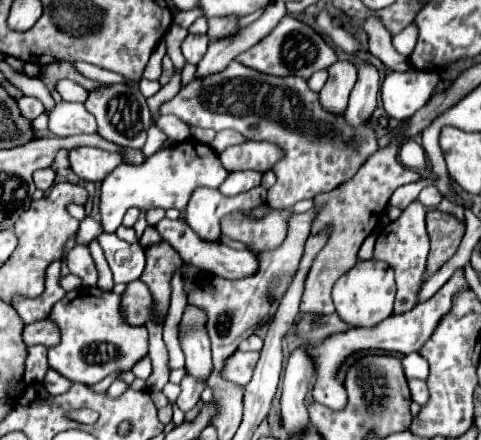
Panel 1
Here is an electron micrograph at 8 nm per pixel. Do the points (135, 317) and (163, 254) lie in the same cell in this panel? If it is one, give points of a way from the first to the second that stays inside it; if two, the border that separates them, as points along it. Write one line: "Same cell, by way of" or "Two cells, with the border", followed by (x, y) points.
Two cells, with the border (140, 279), (149, 287), (149, 290), (153, 295), (154, 311), (156, 312), (156, 315), (158, 317)

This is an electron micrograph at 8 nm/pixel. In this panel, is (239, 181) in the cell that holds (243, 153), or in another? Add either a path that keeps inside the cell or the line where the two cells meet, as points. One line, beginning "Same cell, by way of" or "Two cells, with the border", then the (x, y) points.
Two cells, with the border (230, 173), (234, 171), (247, 171), (250, 169), (262, 173)

